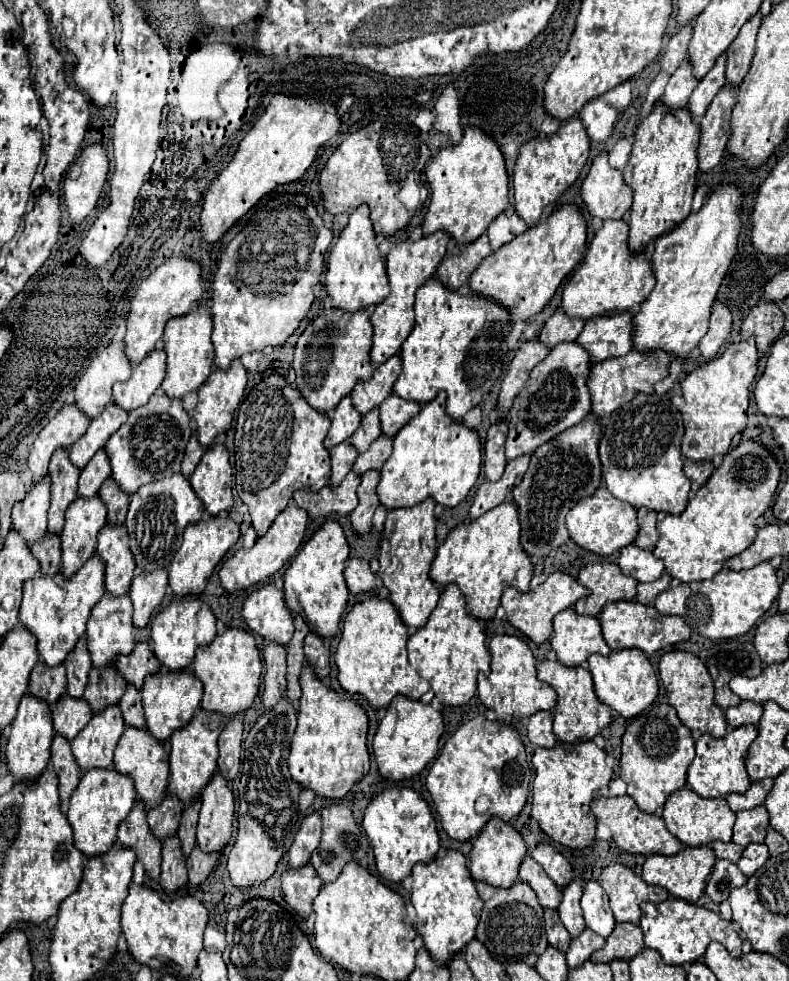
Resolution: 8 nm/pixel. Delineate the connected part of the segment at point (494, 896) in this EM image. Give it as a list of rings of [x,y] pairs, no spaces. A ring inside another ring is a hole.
[[[517,879],[517,883],[513,883],[509,889],[503,889],[503,887],[493,887],[485,881],[477,881],[477,891],[485,901],[477,925],[477,939],[503,965],[511,961],[525,961],[529,965],[535,965],[537,957],[545,951],[549,943],[543,927],[543,907],[539,905],[531,885]]]

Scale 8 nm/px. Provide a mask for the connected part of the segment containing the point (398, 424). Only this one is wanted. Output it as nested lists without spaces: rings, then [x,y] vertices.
[[[391,393],[381,405],[381,429],[387,435],[395,435],[413,415],[417,415],[421,411],[421,403],[417,401],[409,401],[403,399],[395,393]]]

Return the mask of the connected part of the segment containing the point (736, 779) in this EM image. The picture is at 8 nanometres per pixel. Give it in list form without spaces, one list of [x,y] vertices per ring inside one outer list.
[[[743,725],[743,727],[731,729],[721,739],[715,739],[711,735],[701,735],[695,743],[697,755],[687,773],[689,787],[705,799],[725,797],[729,793],[745,793],[751,785],[751,779],[745,771],[745,757],[747,757],[747,749],[755,737],[757,737],[757,729],[753,725]]]

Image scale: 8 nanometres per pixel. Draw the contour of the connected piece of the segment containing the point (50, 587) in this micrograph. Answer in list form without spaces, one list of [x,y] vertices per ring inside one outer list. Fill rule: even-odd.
[[[93,553],[89,561],[71,577],[65,577],[61,571],[57,571],[55,575],[41,573],[25,581],[19,619],[33,635],[37,635],[37,651],[47,665],[63,663],[67,653],[75,647],[77,639],[85,633],[89,611],[105,593],[103,571],[105,563],[101,561],[101,555]]]

